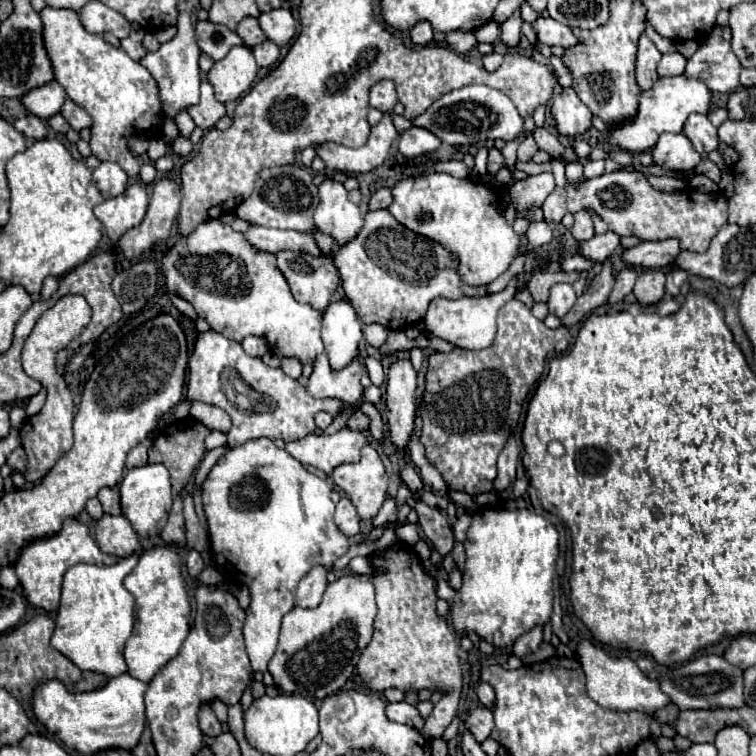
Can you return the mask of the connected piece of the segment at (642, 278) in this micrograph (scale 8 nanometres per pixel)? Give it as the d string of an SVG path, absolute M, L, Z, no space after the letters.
M647 269L643 271L639 277L637 277L637 283L635 283L635 289L633 289L633 295L637 297L637 301L641 305L655 305L661 301L661 297L665 295L663 291L663 285L665 285L665 275L663 271L659 269Z

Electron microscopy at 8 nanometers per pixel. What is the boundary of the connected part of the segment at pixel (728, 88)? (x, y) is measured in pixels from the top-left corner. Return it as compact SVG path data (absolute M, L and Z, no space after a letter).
M729 11L717 15L717 23L709 33L707 41L697 49L697 53L687 59L685 75L701 79L711 91L731 93L739 87L741 63L731 51L731 45L721 37L723 27L729 25Z

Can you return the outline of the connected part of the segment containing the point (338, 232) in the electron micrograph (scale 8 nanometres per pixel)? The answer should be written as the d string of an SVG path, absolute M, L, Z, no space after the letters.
M337 181L319 185L319 205L315 209L315 225L321 233L331 235L337 245L349 243L363 227L363 215L355 203L347 199L347 191Z

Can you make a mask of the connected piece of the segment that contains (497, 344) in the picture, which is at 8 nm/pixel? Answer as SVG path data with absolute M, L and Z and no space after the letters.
M511 299L507 305L499 309L497 317L497 335L491 347L481 351L465 351L455 347L451 353L433 353L429 357L427 381L423 393L423 435L421 443L425 445L425 455L431 465L441 473L449 489L465 491L471 497L479 493L487 493L493 489L493 481L497 477L497 457L507 445L511 437L509 419L519 419L523 401L527 393L533 389L535 381L539 381L547 357L555 353L563 353L569 345L571 333L565 327L549 329L543 321L531 315L531 309L519 299Z

